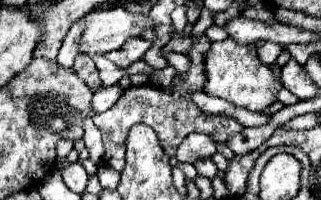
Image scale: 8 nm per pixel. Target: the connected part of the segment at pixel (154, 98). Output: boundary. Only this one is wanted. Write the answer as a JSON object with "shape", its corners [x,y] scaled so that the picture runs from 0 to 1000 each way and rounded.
{"shape":[[[629,180],[617,200],[617,220],[586,260],[586,290],[598,300],[598,330],[579,370],[548,370],[555,390],[567,390],[579,410],[573,440],[474,440],[474,430],[405,430],[399,450],[386,450],[380,490],[368,490],[368,510],[324,570],[299,570],[293,580],[293,620],[305,630],[305,650],[318,660],[318,700],[324,700],[324,800],[336,830],[349,830],[355,850],[377,860],[386,840],[386,760],[393,760],[393,680],[405,660],[405,640],[417,620],[455,620],[474,630],[474,650],[492,670],[492,700],[511,740],[511,760],[523,780],[548,770],[548,740],[567,720],[567,700],[598,670],[598,660],[636,660],[636,670],[673,670],[679,710],[704,710],[704,690],[729,660],[748,660],[754,630],[710,590],[710,580],[654,580],[636,570],[592,490],[586,460],[604,450],[629,450],[629,260],[654,230],[654,200],[642,180]]]}

